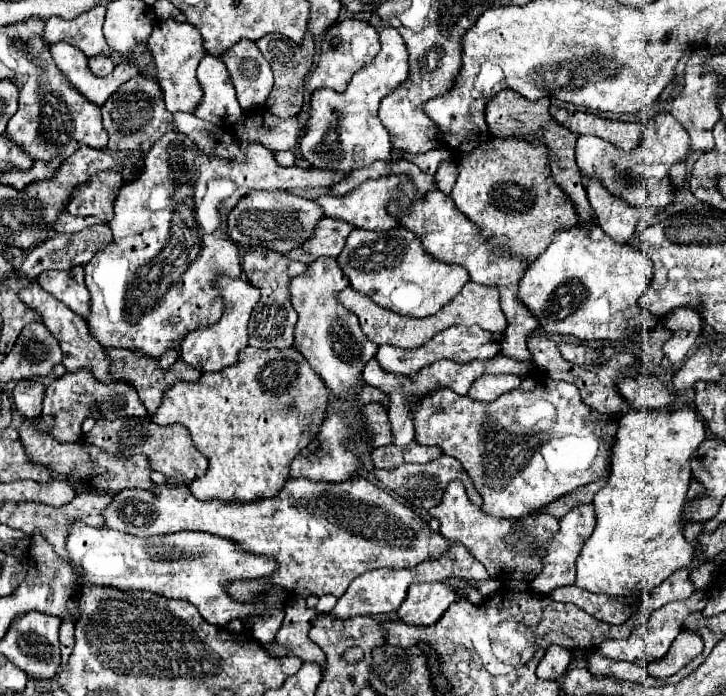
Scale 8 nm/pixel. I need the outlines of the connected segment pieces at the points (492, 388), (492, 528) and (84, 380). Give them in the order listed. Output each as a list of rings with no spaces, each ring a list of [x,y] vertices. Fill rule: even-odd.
[[[482,375],[472,383],[468,395],[476,401],[494,401],[506,391],[518,389],[520,383],[522,379],[514,375]]]
[[[452,481],[448,485],[442,503],[430,509],[430,515],[440,519],[440,533],[446,539],[462,543],[472,553],[472,557],[476,557],[486,567],[492,579],[500,581],[506,581],[506,577],[516,581],[522,581],[522,577],[534,581],[534,577],[538,577],[542,571],[542,559],[546,555],[548,541],[560,529],[558,519],[542,513],[526,515],[520,519],[498,519],[486,515],[480,507],[468,501],[460,481]]]
[[[78,371],[78,373],[66,373],[60,379],[54,379],[46,387],[44,397],[44,409],[42,415],[54,417],[54,427],[50,435],[62,443],[76,443],[82,435],[82,421],[86,417],[94,419],[116,419],[116,417],[148,417],[146,407],[138,399],[136,389],[130,383],[98,383],[94,377],[90,377],[90,371]]]

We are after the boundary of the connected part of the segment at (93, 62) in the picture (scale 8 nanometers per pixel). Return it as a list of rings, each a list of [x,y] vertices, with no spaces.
[[[96,55],[96,57],[90,57],[88,63],[90,63],[92,73],[98,75],[98,77],[106,77],[106,75],[114,69],[114,63],[112,63],[110,57],[100,57],[100,55]]]

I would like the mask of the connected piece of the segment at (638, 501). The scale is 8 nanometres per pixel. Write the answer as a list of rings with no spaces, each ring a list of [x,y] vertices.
[[[682,407],[676,411],[632,409],[618,421],[616,443],[612,447],[612,471],[608,483],[594,495],[596,529],[578,557],[576,587],[590,593],[606,595],[640,595],[652,591],[672,573],[688,567],[694,561],[694,545],[684,539],[680,517],[688,481],[692,477],[690,459],[702,441],[704,423],[690,407]]]

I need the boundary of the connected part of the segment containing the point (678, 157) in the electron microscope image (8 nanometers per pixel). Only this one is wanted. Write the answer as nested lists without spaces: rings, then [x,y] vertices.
[[[662,113],[658,117],[654,117],[648,125],[646,125],[646,131],[642,135],[642,141],[638,147],[634,147],[632,151],[622,151],[622,149],[616,149],[614,145],[610,145],[608,141],[600,139],[600,137],[594,137],[594,135],[580,135],[578,137],[578,143],[576,143],[576,161],[578,161],[578,167],[584,175],[584,179],[600,179],[604,183],[606,189],[610,189],[612,195],[616,197],[622,197],[624,201],[628,201],[630,205],[636,205],[636,207],[656,207],[656,209],[664,209],[672,203],[674,199],[674,191],[676,187],[670,183],[668,179],[668,169],[676,163],[676,161],[682,161],[690,151],[690,137],[686,133],[686,129],[670,115],[670,113]]]

